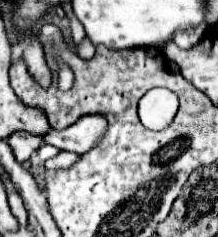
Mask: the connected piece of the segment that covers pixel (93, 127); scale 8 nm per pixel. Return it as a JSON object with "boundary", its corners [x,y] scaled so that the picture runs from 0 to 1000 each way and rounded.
{"boundary":[[[417,481],[417,489],[362,498],[335,532],[307,532],[298,549],[234,540],[225,565],[197,565],[197,599],[271,633],[390,650],[482,565],[482,540],[491,540],[491,506],[463,498],[454,481]]]}

